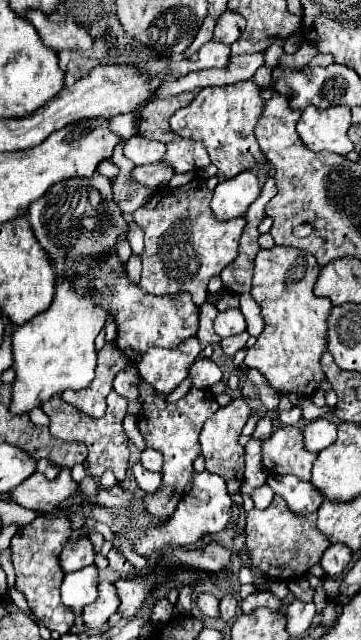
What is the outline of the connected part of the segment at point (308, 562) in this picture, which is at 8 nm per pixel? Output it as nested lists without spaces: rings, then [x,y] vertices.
[[[274,496],[272,504],[264,510],[246,512],[246,552],[252,566],[268,578],[288,580],[298,578],[320,562],[320,556],[328,548],[328,540],[316,532],[316,514],[292,516],[280,496]]]

